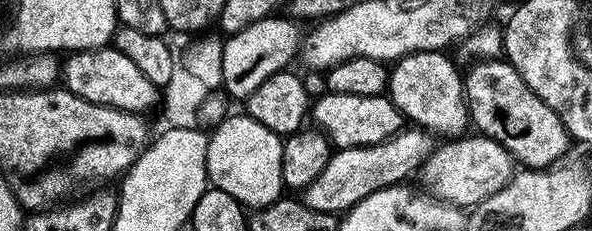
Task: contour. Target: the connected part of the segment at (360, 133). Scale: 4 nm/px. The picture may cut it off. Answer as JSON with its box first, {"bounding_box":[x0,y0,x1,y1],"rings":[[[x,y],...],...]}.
{"bounding_box":[310,93,405,151],"rings":[[[325,93],[310,107],[310,119],[328,137],[333,148],[345,151],[351,147],[369,147],[385,143],[405,126],[404,114],[392,104],[387,94],[357,97],[354,93]]]}

